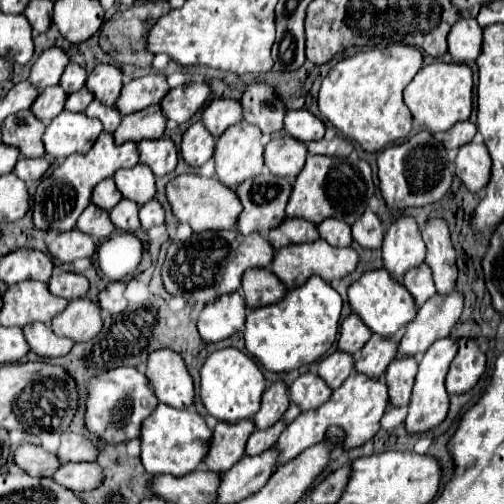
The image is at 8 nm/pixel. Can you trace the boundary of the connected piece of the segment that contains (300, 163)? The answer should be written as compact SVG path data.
M290 135L270 139L266 149L264 149L264 161L266 167L280 177L290 177L294 179L306 163L308 149L304 143L292 139Z

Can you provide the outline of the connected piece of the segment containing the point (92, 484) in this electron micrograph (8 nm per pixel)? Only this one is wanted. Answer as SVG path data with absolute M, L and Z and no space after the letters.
M62 463L54 479L74 493L84 493L100 485L100 479L104 479L104 471L100 471L96 463Z

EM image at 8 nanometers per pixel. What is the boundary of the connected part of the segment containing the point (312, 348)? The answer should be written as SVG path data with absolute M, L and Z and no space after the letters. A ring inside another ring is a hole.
M314 275L302 287L288 291L288 295L280 303L258 307L258 309L250 311L250 315L246 317L246 329L244 329L246 349L250 355L258 357L258 361L268 371L280 373L280 371L298 369L300 365L310 365L310 363L318 361L322 355L326 355L328 349L332 347L332 343L336 339L336 331L338 331L340 311L342 311L342 299L340 299L338 291L332 289L332 285L328 281Z

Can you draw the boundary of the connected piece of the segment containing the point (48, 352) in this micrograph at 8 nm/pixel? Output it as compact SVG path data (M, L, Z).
M30 323L28 327L24 327L24 335L30 351L38 353L40 357L62 357L74 347L72 341L52 335L52 327L44 323Z

